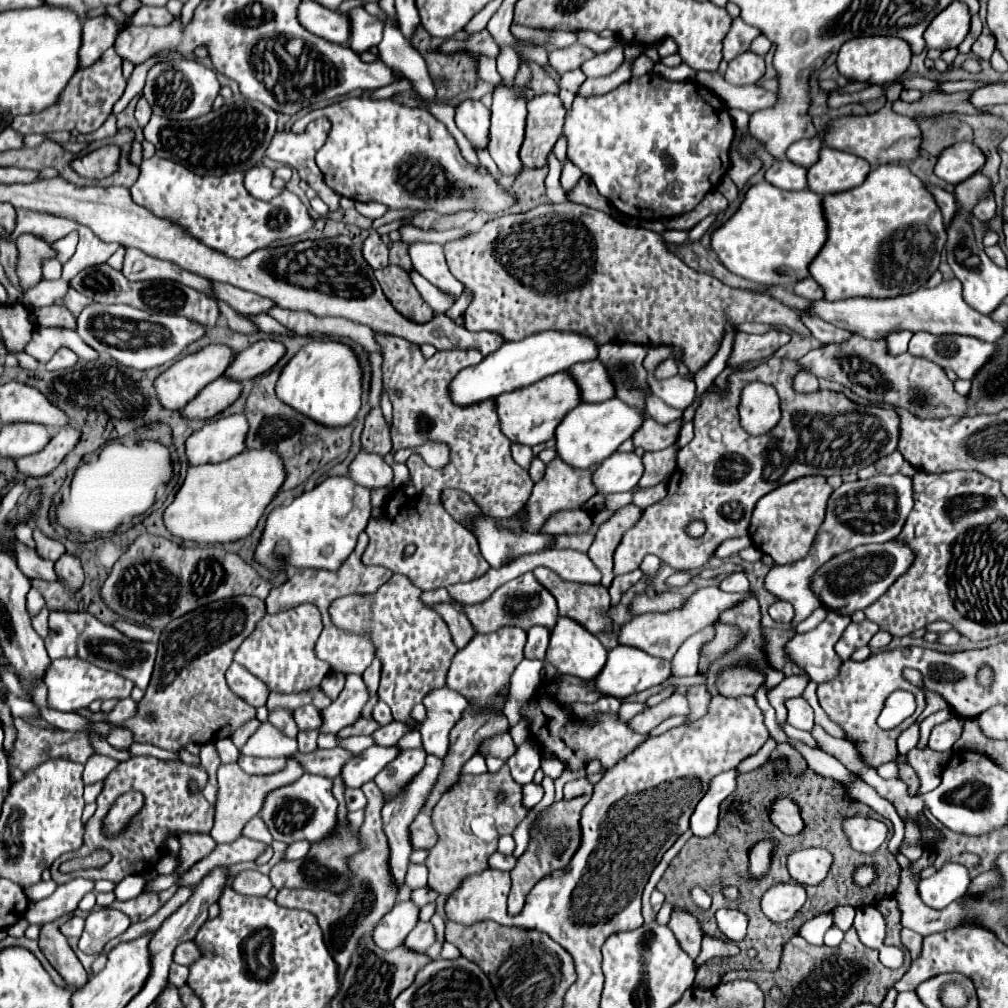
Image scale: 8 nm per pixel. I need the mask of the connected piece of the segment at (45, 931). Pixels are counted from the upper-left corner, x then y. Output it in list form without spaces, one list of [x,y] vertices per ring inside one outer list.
[[[71,916],[67,918],[59,918],[59,922],[41,926],[41,938],[39,938],[39,946],[45,954],[45,958],[51,962],[51,966],[61,974],[61,978],[73,986],[75,990],[79,990],[85,982],[87,982],[87,972],[81,966],[81,962],[77,960],[73,948],[69,946],[67,938],[59,932],[59,926],[63,922],[67,922]]]

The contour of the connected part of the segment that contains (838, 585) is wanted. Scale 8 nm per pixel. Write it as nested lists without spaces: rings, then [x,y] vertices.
[[[897,540],[885,544],[859,546],[851,552],[831,558],[831,562],[821,566],[815,574],[813,590],[825,608],[837,610],[841,614],[853,614],[855,610],[863,610],[871,606],[879,596],[883,596],[889,590],[889,586],[909,570],[913,558],[915,556],[911,548]]]

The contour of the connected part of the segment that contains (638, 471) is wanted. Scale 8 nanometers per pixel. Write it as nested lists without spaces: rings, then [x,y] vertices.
[[[615,452],[593,472],[593,484],[601,494],[631,492],[643,476],[643,462],[635,452]]]

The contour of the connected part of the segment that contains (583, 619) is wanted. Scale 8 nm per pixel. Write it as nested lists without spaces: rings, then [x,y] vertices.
[[[547,568],[535,570],[535,578],[555,596],[559,612],[573,618],[589,632],[611,628],[611,620],[607,616],[611,598],[605,586],[601,584],[587,586],[579,582],[567,582]]]

